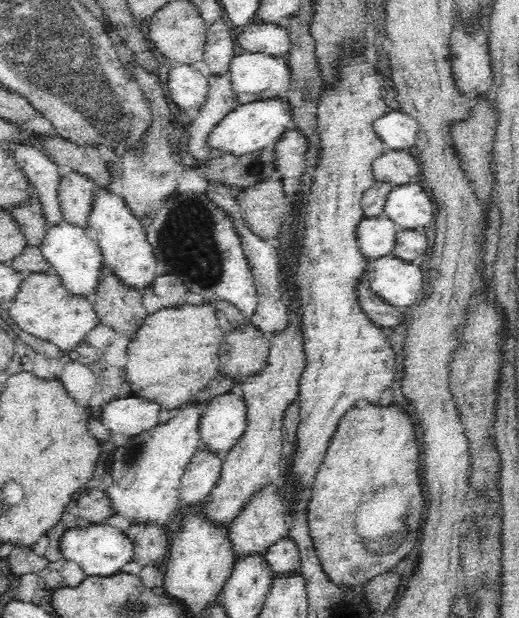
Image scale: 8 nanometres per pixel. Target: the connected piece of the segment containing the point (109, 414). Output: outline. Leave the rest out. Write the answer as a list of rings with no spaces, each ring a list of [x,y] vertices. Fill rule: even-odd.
[[[138,397],[116,398],[101,410],[101,421],[111,433],[134,437],[158,425],[159,403],[150,403]]]

